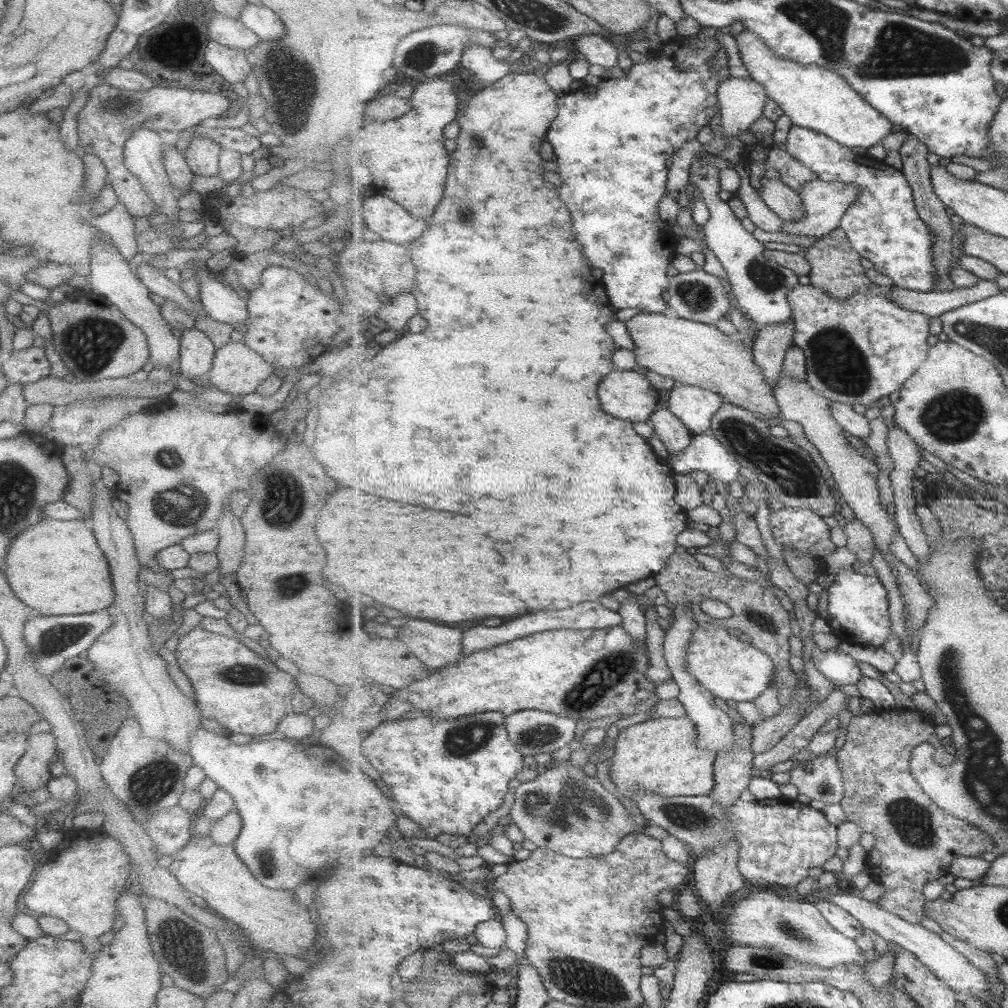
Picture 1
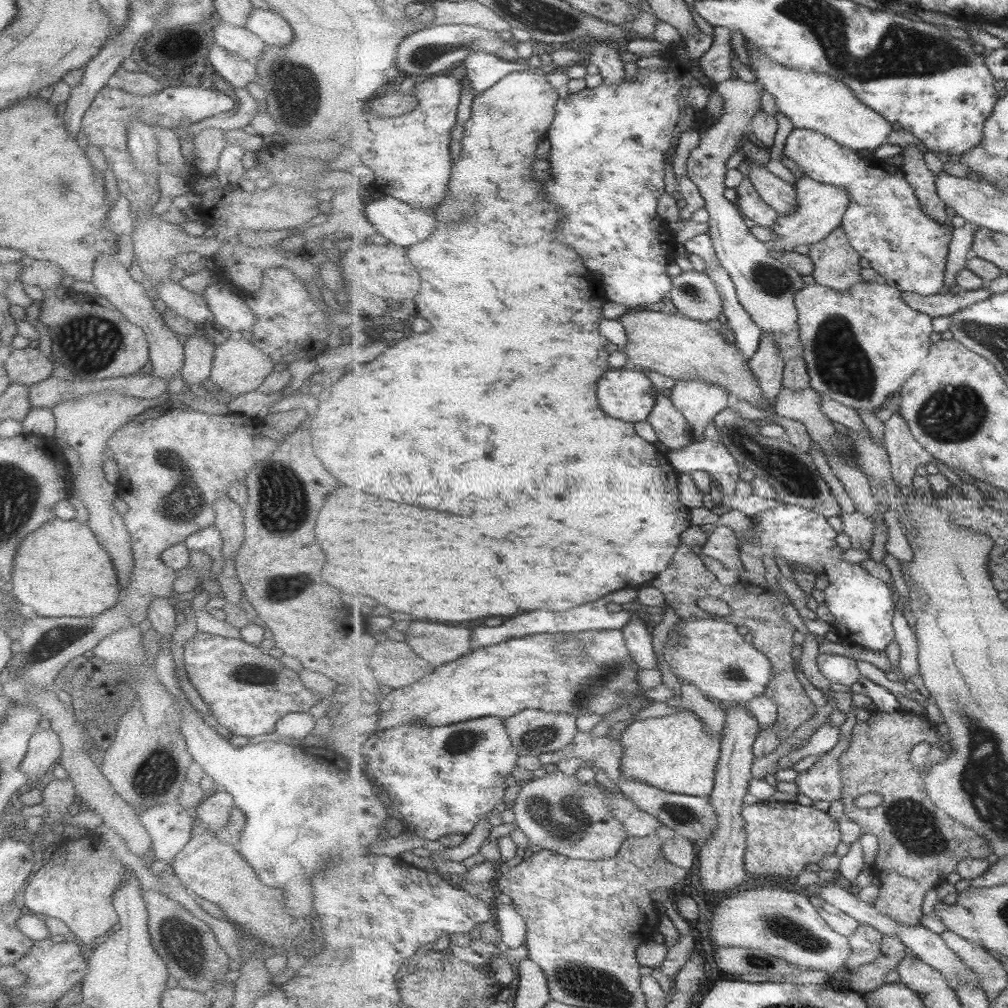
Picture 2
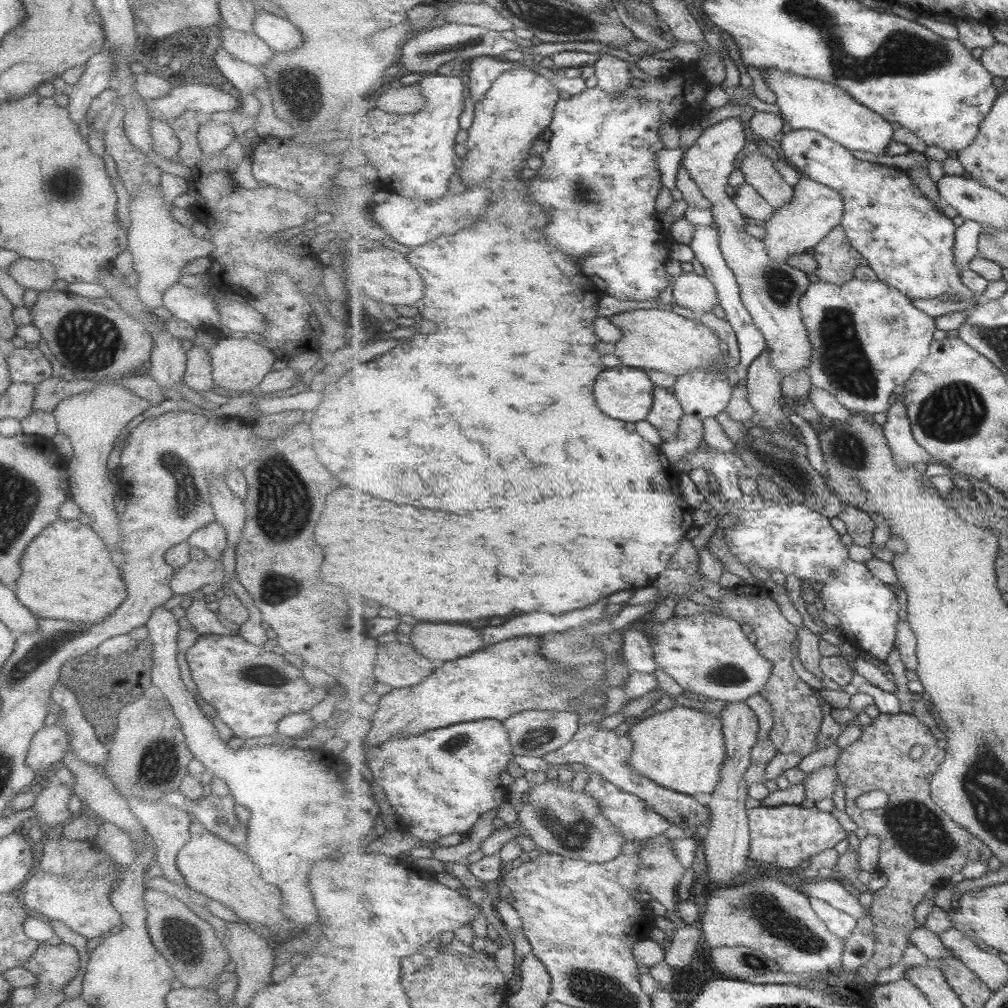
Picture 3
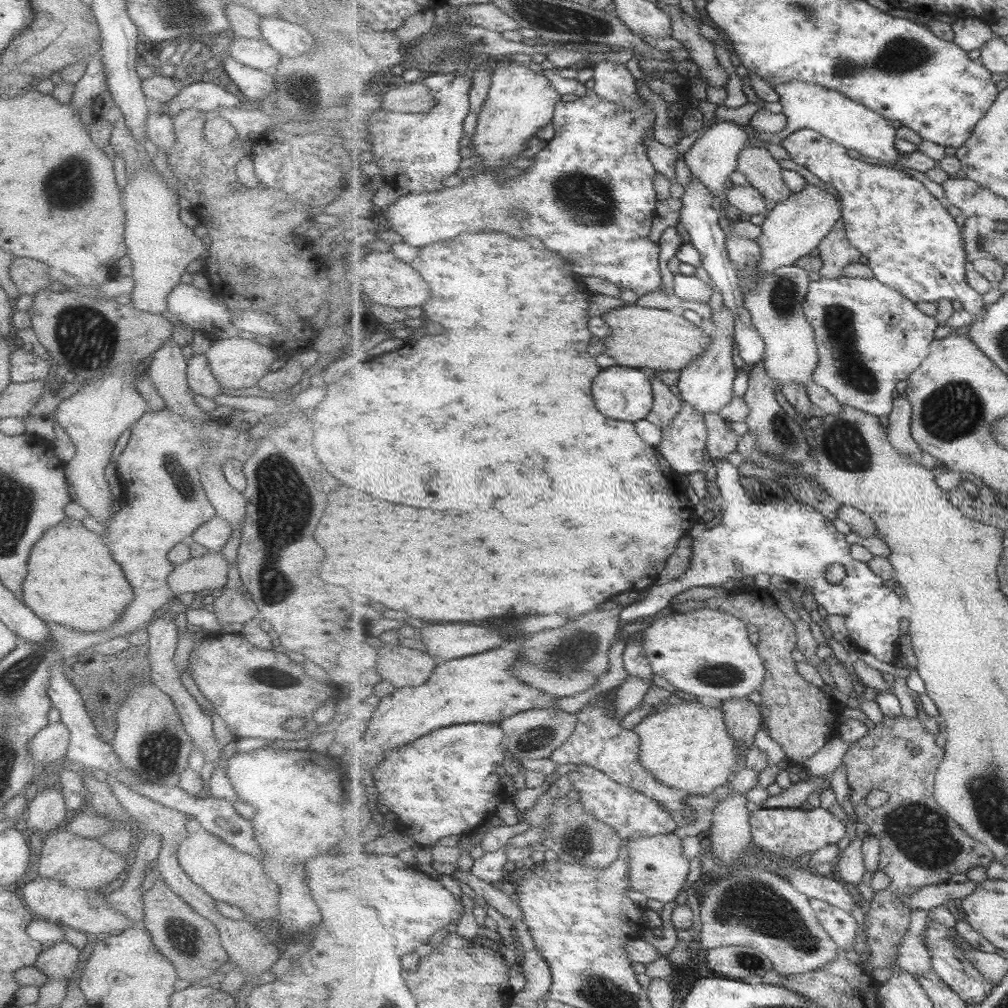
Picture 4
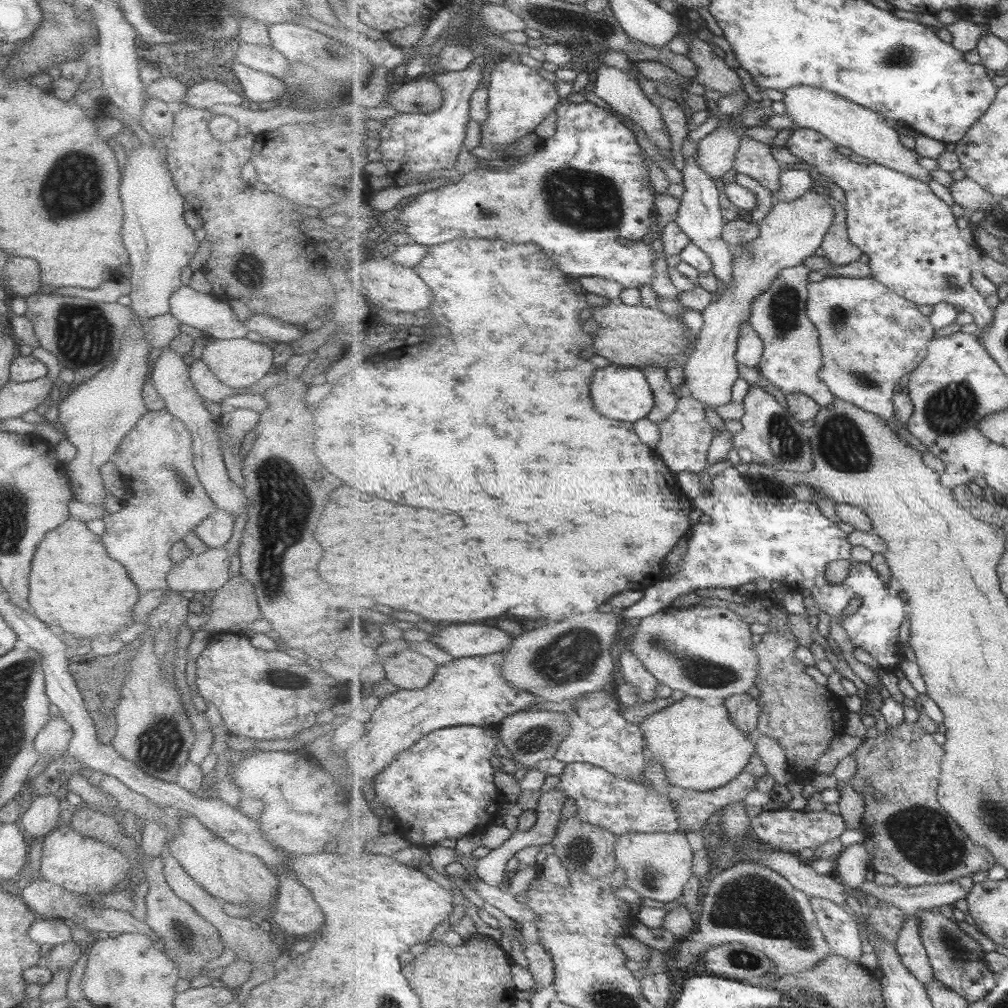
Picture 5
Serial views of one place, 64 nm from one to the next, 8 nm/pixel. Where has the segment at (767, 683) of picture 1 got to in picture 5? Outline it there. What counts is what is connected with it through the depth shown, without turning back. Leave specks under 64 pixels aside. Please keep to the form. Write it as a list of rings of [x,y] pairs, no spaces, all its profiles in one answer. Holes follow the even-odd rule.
[[[671,606],[640,620],[627,639],[625,650],[633,651],[655,678],[673,690],[697,698],[729,698],[749,692],[761,672],[757,644],[751,640],[749,625],[727,606]]]

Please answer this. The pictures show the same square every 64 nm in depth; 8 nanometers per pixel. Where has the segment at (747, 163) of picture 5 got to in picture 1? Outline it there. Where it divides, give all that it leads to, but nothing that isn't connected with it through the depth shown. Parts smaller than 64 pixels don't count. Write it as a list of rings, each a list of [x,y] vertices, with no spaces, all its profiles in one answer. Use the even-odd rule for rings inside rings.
[[[763,176],[760,184],[761,197],[784,222],[794,222],[807,216],[807,207],[800,193],[787,186],[787,183],[781,182],[780,179],[767,179]]]

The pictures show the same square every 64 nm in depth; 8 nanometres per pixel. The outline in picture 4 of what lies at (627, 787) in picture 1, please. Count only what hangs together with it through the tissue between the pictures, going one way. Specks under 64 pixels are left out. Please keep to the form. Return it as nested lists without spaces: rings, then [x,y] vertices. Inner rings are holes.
[[[687,700],[680,705],[669,706],[659,713],[649,714],[633,729],[642,739],[639,762],[642,762],[643,768],[655,779],[671,788],[680,788],[687,794],[701,792],[703,796],[707,796],[727,785],[737,773],[740,750],[736,746],[734,735],[730,734],[729,726],[726,725],[725,714],[715,708],[705,710],[705,706]]]

